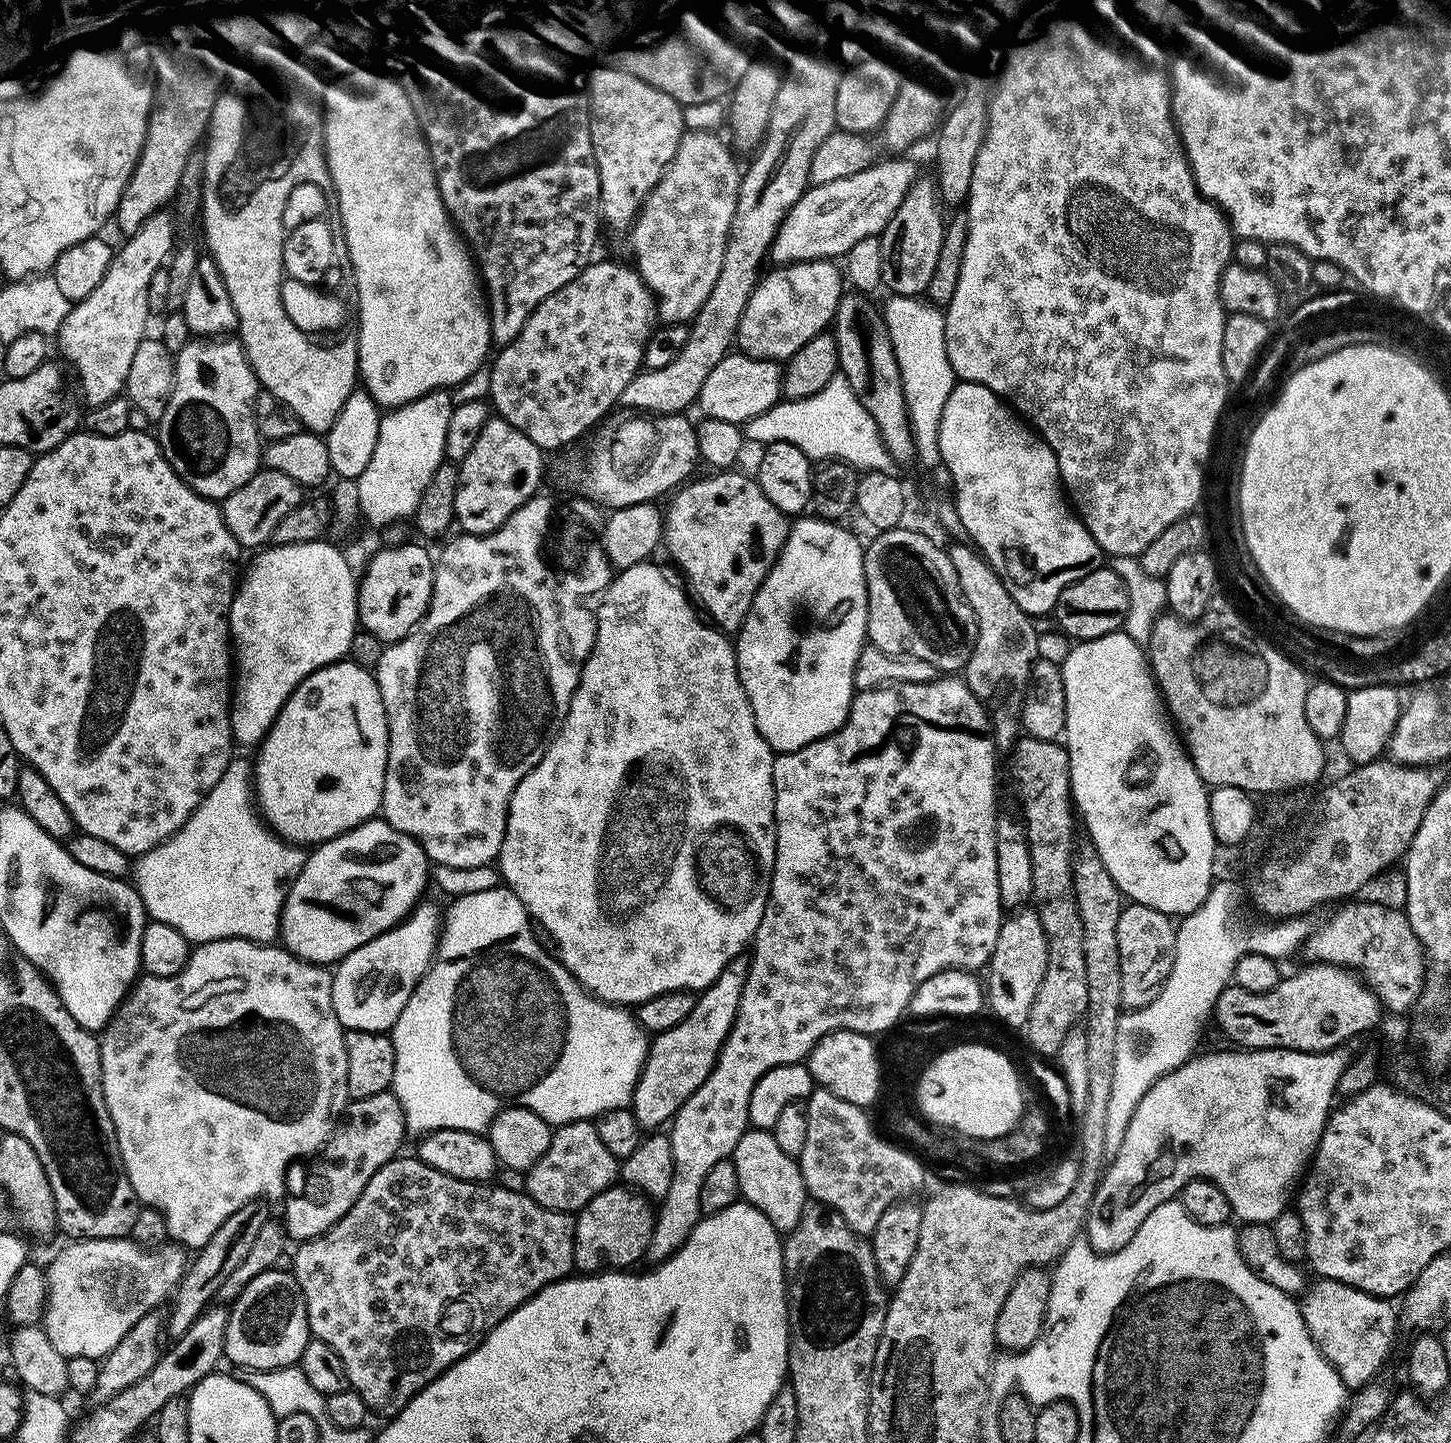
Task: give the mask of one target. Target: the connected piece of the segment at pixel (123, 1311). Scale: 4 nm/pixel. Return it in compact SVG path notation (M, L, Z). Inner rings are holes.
M131 1238L118 1240L72 1240L46 1268L48 1295L44 1304L42 1327L55 1350L67 1358L81 1356L97 1362L126 1338L130 1326L134 1326L147 1312L155 1312L164 1299L175 1293L186 1271L186 1255L183 1247L168 1242L151 1250L139 1246Z

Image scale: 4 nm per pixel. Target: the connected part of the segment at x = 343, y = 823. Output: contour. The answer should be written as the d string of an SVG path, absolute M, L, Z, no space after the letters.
M345 658L310 674L290 694L254 757L254 800L264 823L282 840L315 846L349 832L381 811L388 757L388 719L371 671Z

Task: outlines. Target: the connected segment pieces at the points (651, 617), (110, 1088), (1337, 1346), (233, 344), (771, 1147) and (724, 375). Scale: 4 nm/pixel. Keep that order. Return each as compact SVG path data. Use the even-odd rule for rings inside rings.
M645 562L643 564L635 564L629 568L619 569L613 575L612 583L604 589L602 595L599 597L599 600L601 599L600 609L597 607L594 612L596 618L594 646L584 663L580 681L572 695L570 710L566 714L566 718L562 722L558 734L554 738L554 742L550 742L550 746L542 754L538 766L534 766L534 770L530 770L530 774L526 774L526 778L522 778L522 782L518 782L514 794L508 799L506 834L502 838L502 846L500 847L498 857L500 872L504 875L503 883L511 892L518 894L518 898L522 902L524 909L527 910L529 917L539 927L541 924L556 939L556 944L560 947L560 952L558 951L560 963L564 964L566 970L570 970L573 978L588 992L592 993L597 1000L605 1000L608 1004L618 1004L621 1006L635 1006L641 1004L644 1000L660 996L664 992L673 992L674 990L687 992L689 990L703 990L710 987L718 978L718 974L722 974L724 967L731 960L737 959L743 953L740 952L743 948L745 951L751 945L752 937L755 936L758 926L762 922L762 914L764 913L766 902L772 894L772 875L774 874L774 862L776 861L776 795L774 794L774 766L772 765L774 753L771 746L766 742L766 738L762 738L762 734L754 722L752 707L746 698L746 690L742 686L740 675L738 674L736 649L733 641L725 633L713 627L712 624L702 623L699 620L698 611L694 607L689 593L686 591L685 585L679 579L677 579L678 581L671 580L668 577L666 569L659 568L658 565L652 563ZM720 908L740 909L737 912L723 912Z
M215 940L209 944L201 944L191 949L186 966L178 974L173 976L150 976L141 975L129 990L124 1001L116 1007L116 1012L108 1020L108 1025L99 1033L100 1057L102 1058L102 1090L106 1098L106 1106L110 1110L110 1118L114 1122L114 1130L118 1138L118 1150L122 1154L122 1162L126 1174L130 1178L130 1186L134 1190L136 1199L141 1205L151 1206L160 1212L162 1218L165 1219L166 1230L169 1237L177 1245L183 1246L188 1250L199 1250L206 1246L206 1242L210 1242L210 1238L214 1238L214 1230L218 1230L218 1226L222 1226L222 1222L226 1222L226 1218L230 1218L230 1214L234 1214L238 1210L242 1210L242 1206L259 1201L260 1196L280 1196L285 1195L284 1192L284 1175L288 1172L288 1167L295 1162L299 1156L308 1156L319 1153L324 1147L324 1143L328 1140L328 1135L332 1129L336 1127L337 1117L344 1111L345 1104L348 1103L350 1097L348 1095L348 1087L346 1086L346 1046L344 1045L345 1027L341 1024L336 1011L334 1010L334 1002L332 1001L332 978L333 973L327 967L311 964L305 960L300 960L293 952L289 952L283 946L269 946L266 944L258 944L255 940Z
M1320 1278L1315 1282L1299 1301L1302 1318L1318 1350L1332 1363L1345 1389L1359 1390L1379 1377L1376 1375L1380 1367L1387 1362L1396 1344L1397 1309L1391 1299L1372 1296L1337 1280Z
M192 338L183 347L182 352L176 354L175 357L174 390L170 394L170 402L166 404L162 418L158 421L160 449L166 462L170 462L170 466L178 474L178 478L182 478L182 482L189 484L199 496L205 496L207 500L222 502L230 494L234 494L234 490L238 490L238 486L246 486L246 482L250 482L250 478L254 478L254 474L259 472L262 467L262 437L256 428L256 393L261 391L260 382L246 358L244 347L236 338Z
M749 1130L742 1134L730 1158L738 1170L741 1197L754 1205L759 1212L766 1214L766 1218L776 1227L777 1232L792 1232L794 1226L798 1226L806 1207L804 1179L797 1157L782 1154L782 1149L778 1147L778 1142L774 1142L771 1131Z
M741 352L726 355L702 382L698 408L707 419L743 425L779 403L782 376L783 367L777 361L750 359Z

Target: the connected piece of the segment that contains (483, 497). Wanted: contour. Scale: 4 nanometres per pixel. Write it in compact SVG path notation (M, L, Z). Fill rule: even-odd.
M489 415L488 421L482 426L482 434L478 434L478 442L470 449L470 454L466 454L464 460L459 461L460 485L458 494L454 494L454 514L455 523L460 524L459 531L470 536L485 536L502 526L518 506L522 506L531 496L537 495L541 491L540 479L544 476L544 456L545 453L522 430L514 430L510 422L506 422L500 416Z

